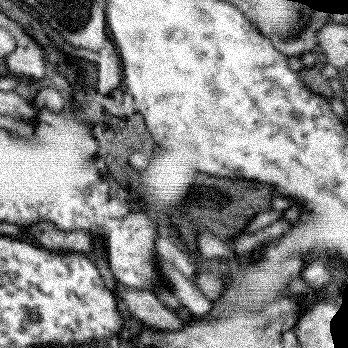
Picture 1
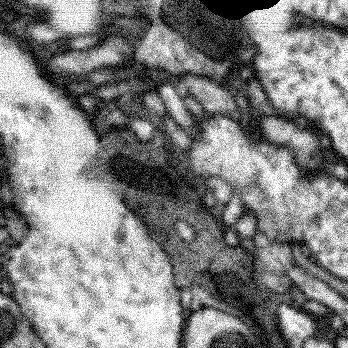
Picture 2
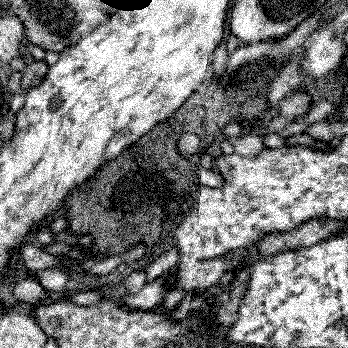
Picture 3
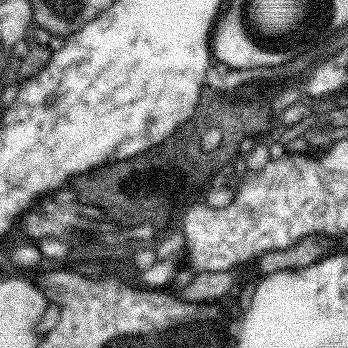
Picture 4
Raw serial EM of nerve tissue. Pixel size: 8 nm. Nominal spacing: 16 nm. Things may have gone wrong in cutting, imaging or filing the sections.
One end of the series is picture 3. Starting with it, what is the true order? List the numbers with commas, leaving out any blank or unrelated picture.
3, 4, 1, 2

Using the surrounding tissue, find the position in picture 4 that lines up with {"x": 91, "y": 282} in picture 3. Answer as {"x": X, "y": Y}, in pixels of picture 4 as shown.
{"x": 97, "y": 253}

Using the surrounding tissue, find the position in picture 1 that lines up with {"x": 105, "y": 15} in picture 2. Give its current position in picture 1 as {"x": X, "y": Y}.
{"x": 285, "y": 299}

